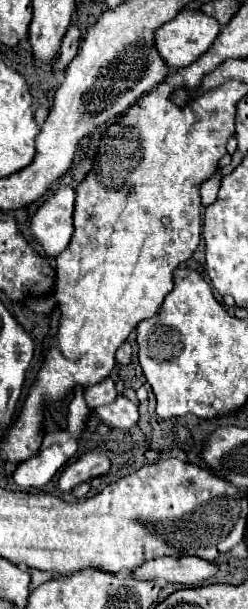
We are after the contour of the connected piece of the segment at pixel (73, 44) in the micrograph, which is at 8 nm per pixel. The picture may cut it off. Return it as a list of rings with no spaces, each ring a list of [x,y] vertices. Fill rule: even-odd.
[[[73,23],[69,27],[69,31],[65,33],[65,37],[63,37],[63,43],[61,43],[57,59],[53,61],[55,71],[63,73],[67,69],[67,65],[73,61],[73,57],[77,55],[77,49],[79,49],[79,37],[81,37],[81,31],[79,31],[77,23]]]

